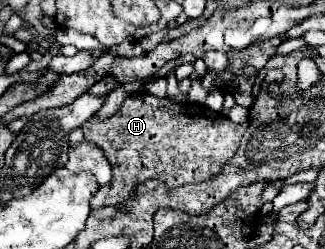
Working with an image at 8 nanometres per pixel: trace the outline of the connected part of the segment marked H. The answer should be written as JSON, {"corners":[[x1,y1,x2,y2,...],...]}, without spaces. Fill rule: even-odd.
{"corners":[[151,93,129,95,113,117,99,119,97,115,93,115,91,119,85,121,85,127,81,127,85,139,97,143,113,167,111,183,99,187,97,195,93,197,91,209,121,207,125,201,135,197,137,185,145,183,147,179,161,179,169,187,179,187,185,183,201,183,211,179,237,153,245,127,247,127,245,123,233,123,221,113,185,113,183,109,179,109,179,103,173,103,169,99,159,99]]}

